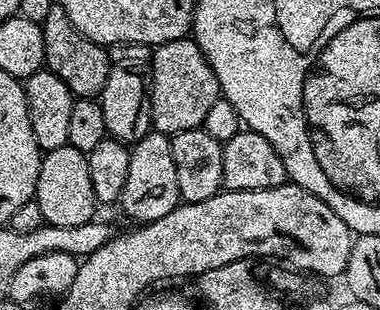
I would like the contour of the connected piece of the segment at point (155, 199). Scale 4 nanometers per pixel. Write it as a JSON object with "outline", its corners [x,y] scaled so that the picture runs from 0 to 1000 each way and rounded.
{"outline":[[[400,416],[361,461],[345,465],[337,503],[342,545],[332,545],[332,597],[311,645],[318,668],[361,723],[403,719],[416,700],[437,700],[476,652],[468,623],[468,558],[458,558],[453,452],[424,423]]]}

